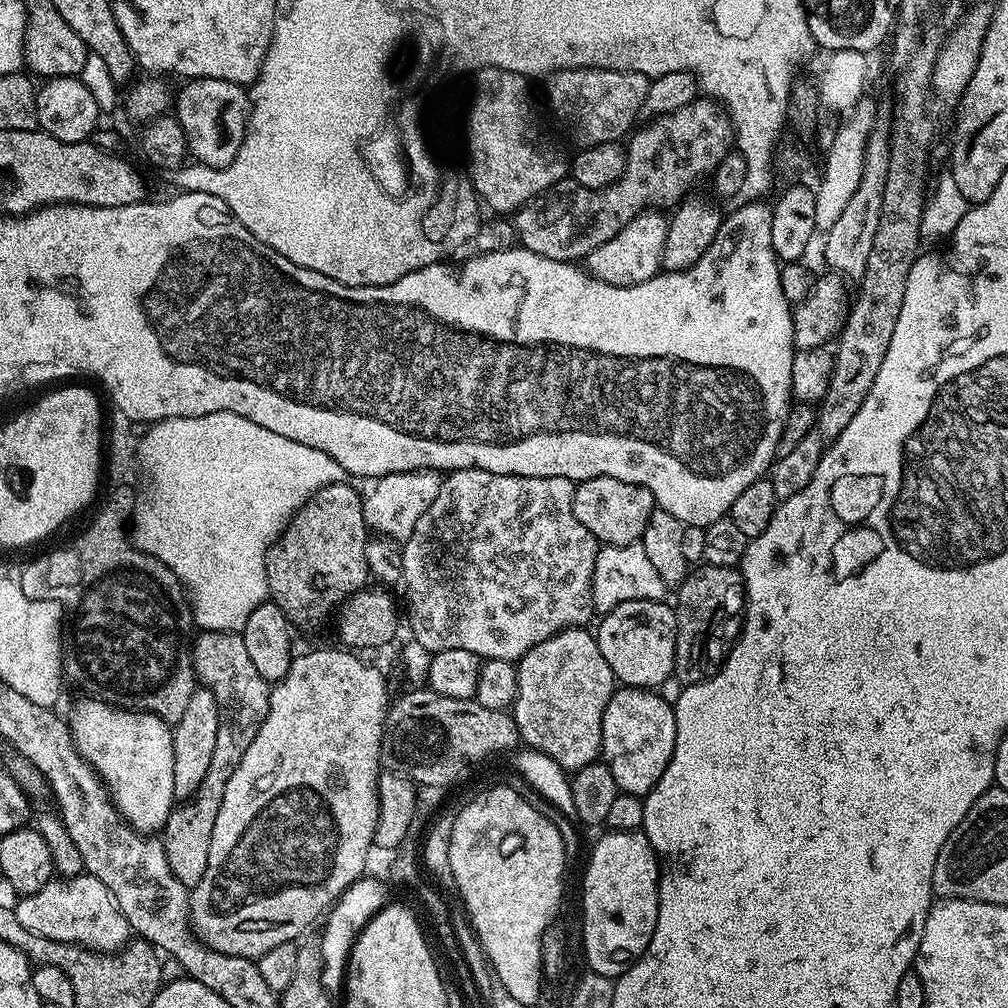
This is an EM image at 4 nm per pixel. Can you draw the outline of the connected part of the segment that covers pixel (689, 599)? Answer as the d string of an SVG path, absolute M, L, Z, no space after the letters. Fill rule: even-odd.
M726 566L697 567L684 579L675 593L674 607L676 609L676 670L675 679L681 685L700 684L724 667L728 649L732 647L741 627L742 613L746 608L746 593L744 591L743 575L736 568Z

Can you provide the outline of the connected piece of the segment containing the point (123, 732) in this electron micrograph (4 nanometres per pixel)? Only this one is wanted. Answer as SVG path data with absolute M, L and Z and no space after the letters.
M80 698L72 708L70 727L77 750L104 781L124 819L138 832L156 834L172 813L174 801L173 725L152 712L118 708L95 698Z

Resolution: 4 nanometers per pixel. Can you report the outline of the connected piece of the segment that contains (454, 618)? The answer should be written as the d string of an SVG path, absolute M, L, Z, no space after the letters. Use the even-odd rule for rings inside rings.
M463 468L457 472L447 473L443 477L440 485L440 493L438 498L434 498L434 502L430 502L430 506L422 514L422 518L418 518L418 522L414 526L414 530L402 544L400 561L402 562L402 589L408 595L408 624L412 627L410 633L411 639L421 643L430 653L444 651L447 648L454 650L468 650L472 654L483 658L484 660L510 660L513 662L519 661L521 656L524 656L534 646L538 646L538 642L546 642L546 638L550 638L555 632L562 632L566 628L575 628L577 626L587 625L588 619L594 616L592 606L592 575L594 574L594 562L598 551L598 541L594 538L594 534L590 534L590 530L586 530L586 526L582 526L582 522L578 522L578 518L574 518L574 490L576 484L573 481L567 480L564 476L555 476L554 478L542 478L541 476L503 476L502 474L494 474L486 470L478 470L477 468Z

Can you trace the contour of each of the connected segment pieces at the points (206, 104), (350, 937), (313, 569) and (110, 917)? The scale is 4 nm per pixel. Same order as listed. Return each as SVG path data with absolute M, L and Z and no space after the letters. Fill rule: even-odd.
M222 78L189 79L174 100L174 115L186 134L188 151L199 163L211 168L225 168L238 154L247 134L252 110L249 89Z
M363 876L352 883L329 909L323 921L325 924L320 944L318 943L318 951L321 958L320 977L323 988L330 996L336 996L336 993L343 991L347 979L348 957L351 956L352 947L360 931L380 909L385 907L387 894L385 886L380 881L370 876Z
M331 484L315 492L266 554L269 597L293 625L308 628L328 615L329 619L349 596L369 583L366 546L370 529L364 522L361 493L356 493L350 484Z
M87 874L71 878L53 878L42 890L29 896L20 896L14 904L18 926L38 938L50 938L63 944L78 944L93 952L109 954L121 949L130 940L130 929L114 894Z

